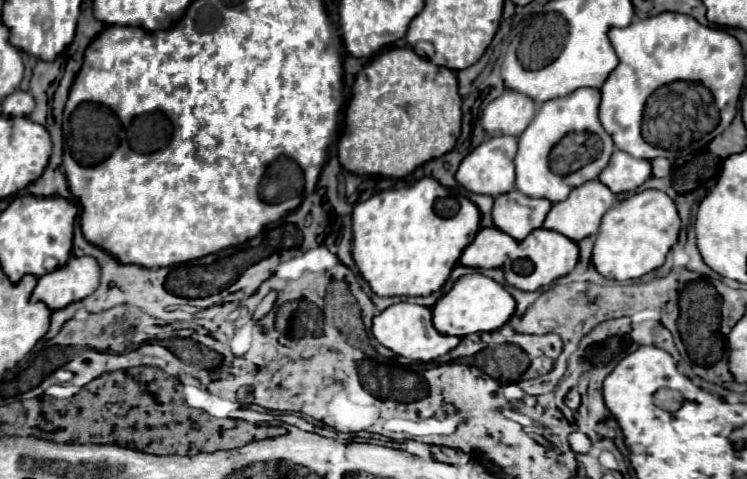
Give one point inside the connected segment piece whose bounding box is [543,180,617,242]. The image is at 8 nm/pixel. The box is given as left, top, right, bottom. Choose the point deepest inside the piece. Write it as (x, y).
(579, 216)

